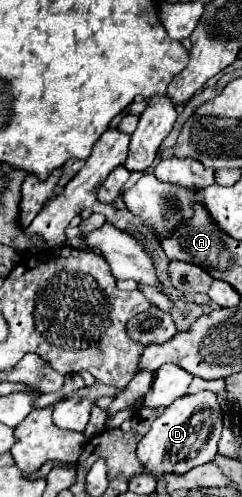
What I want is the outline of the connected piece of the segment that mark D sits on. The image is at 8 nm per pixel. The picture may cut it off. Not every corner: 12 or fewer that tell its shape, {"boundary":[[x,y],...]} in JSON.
{"boundary":[[213,391],[175,399],[137,445],[149,473],[215,459]]}

